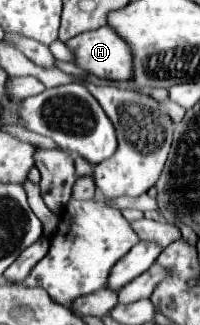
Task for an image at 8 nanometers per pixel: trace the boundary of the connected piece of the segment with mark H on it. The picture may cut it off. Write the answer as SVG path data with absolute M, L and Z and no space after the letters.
M111 27L87 31L65 45L73 53L73 63L85 73L109 81L131 79L131 51Z

